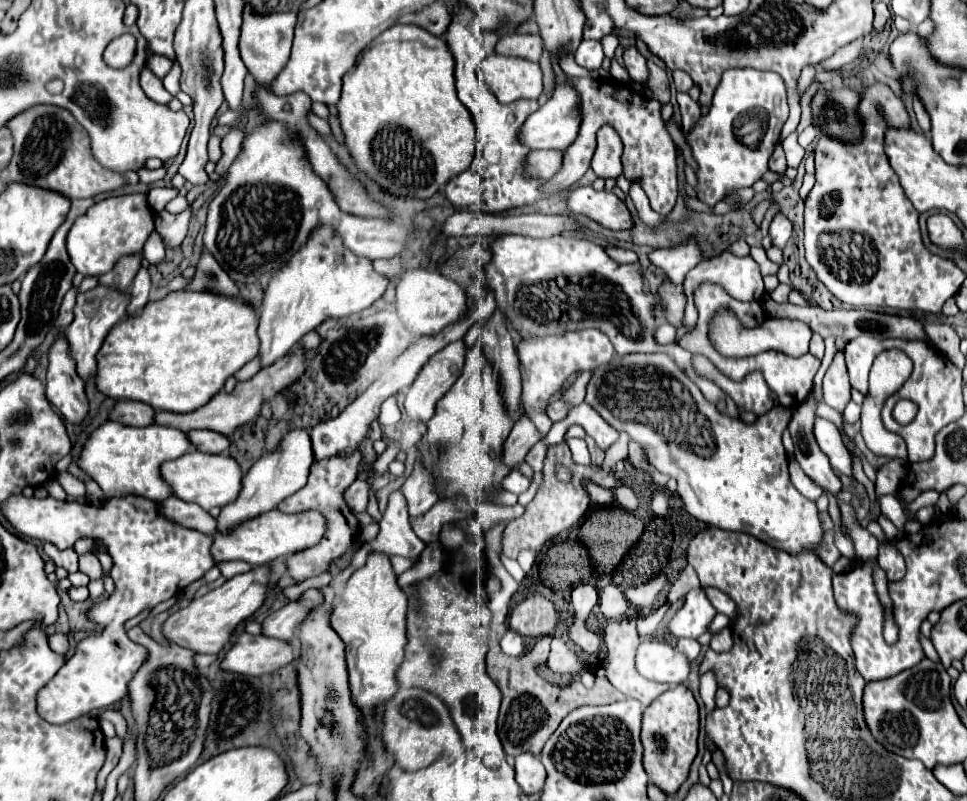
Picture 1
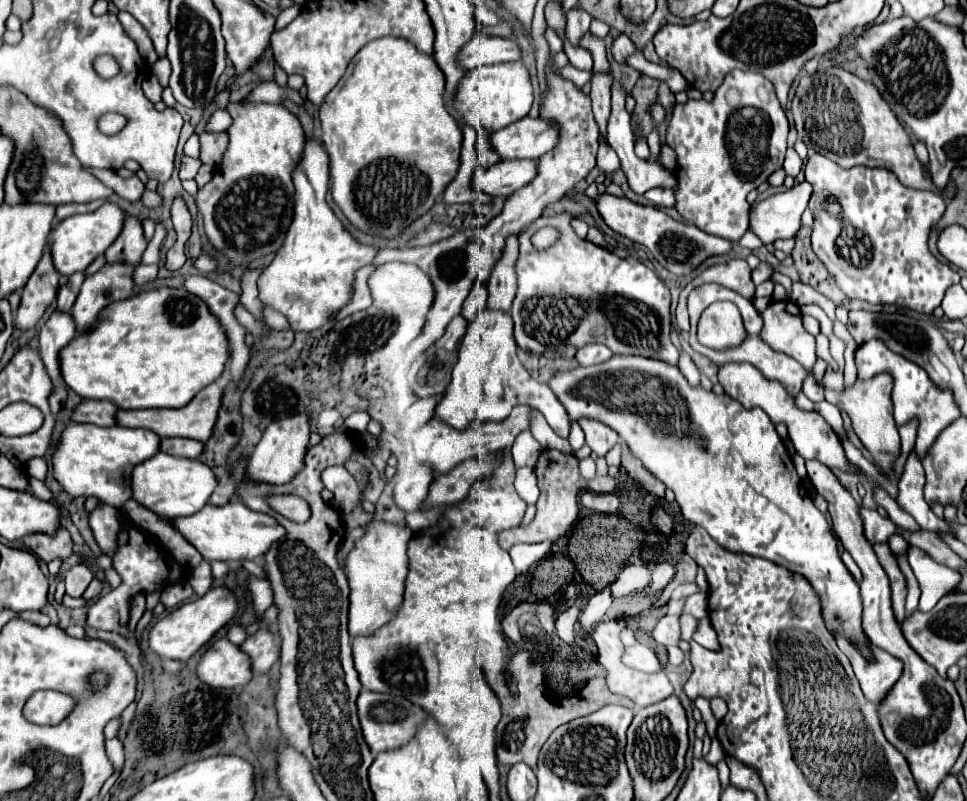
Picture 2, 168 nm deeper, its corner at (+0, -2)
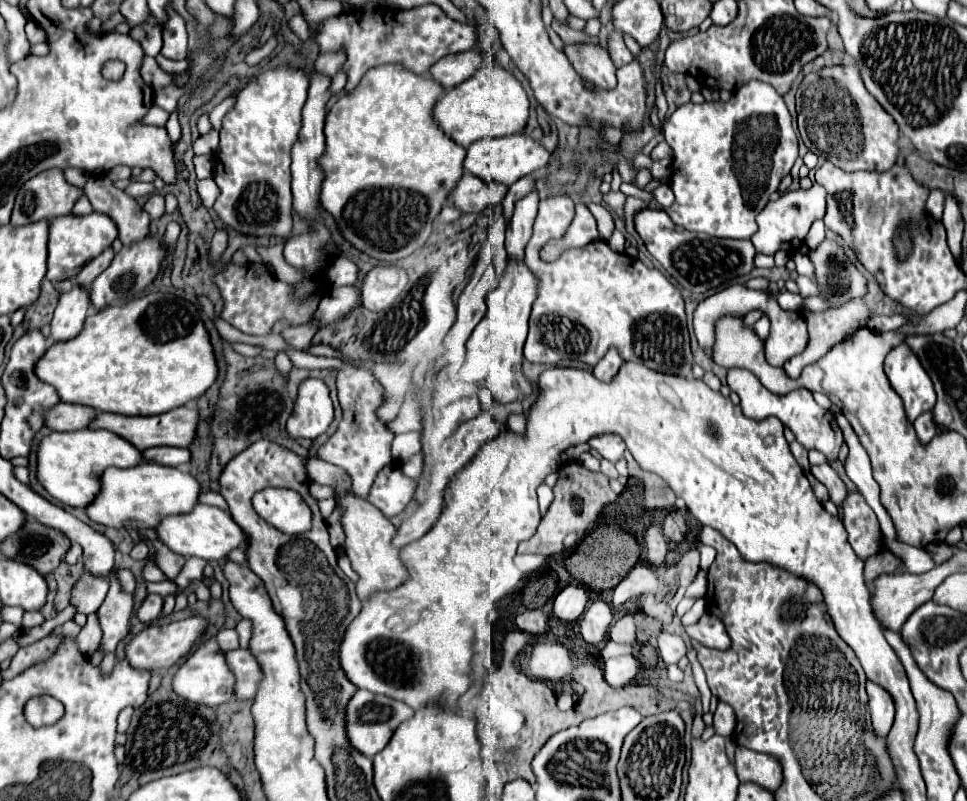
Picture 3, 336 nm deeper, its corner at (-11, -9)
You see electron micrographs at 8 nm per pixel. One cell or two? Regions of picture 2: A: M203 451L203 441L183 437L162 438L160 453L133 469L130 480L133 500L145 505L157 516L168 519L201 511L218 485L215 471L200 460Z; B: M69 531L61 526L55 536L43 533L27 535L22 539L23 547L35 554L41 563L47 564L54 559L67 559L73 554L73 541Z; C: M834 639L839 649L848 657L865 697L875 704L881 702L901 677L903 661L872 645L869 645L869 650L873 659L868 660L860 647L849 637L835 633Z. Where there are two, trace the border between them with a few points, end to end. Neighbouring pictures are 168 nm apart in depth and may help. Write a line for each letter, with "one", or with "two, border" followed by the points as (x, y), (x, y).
A: two, border (160, 452), (180, 456), (199, 458)
B: one
C: one

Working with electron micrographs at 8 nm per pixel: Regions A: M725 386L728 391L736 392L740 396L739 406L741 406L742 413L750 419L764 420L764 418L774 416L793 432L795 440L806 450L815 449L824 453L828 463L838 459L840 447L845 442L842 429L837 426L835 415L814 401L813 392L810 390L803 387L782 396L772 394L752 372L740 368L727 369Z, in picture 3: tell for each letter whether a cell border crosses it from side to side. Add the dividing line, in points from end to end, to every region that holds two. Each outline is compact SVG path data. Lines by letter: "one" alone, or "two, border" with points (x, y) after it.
A: one

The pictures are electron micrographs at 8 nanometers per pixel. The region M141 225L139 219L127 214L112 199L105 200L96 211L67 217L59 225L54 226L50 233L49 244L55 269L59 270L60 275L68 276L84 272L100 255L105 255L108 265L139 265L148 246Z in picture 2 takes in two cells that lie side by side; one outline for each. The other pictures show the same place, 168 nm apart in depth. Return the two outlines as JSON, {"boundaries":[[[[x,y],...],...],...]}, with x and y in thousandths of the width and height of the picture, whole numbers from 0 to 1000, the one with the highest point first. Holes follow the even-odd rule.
{"boundaries":[[[[116,248],[96,265],[87,265],[69,271],[61,281],[56,282],[52,291],[51,305],[57,336],[62,343],[75,343],[87,340],[103,318],[108,318],[115,305],[125,295],[130,280],[130,265]]],[[[130,267],[130,280],[125,295],[109,315],[110,330],[132,330],[142,332],[151,313],[152,302],[148,295],[146,276],[135,267]]]]}

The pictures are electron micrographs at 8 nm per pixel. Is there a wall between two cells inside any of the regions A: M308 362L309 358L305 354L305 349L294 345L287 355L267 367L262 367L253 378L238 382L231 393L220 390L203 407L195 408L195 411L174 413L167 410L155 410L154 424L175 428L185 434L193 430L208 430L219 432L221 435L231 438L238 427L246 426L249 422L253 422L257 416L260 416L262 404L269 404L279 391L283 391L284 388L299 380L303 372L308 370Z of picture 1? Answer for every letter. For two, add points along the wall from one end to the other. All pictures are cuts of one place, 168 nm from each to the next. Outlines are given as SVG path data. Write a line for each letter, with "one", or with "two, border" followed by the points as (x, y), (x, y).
A: one

